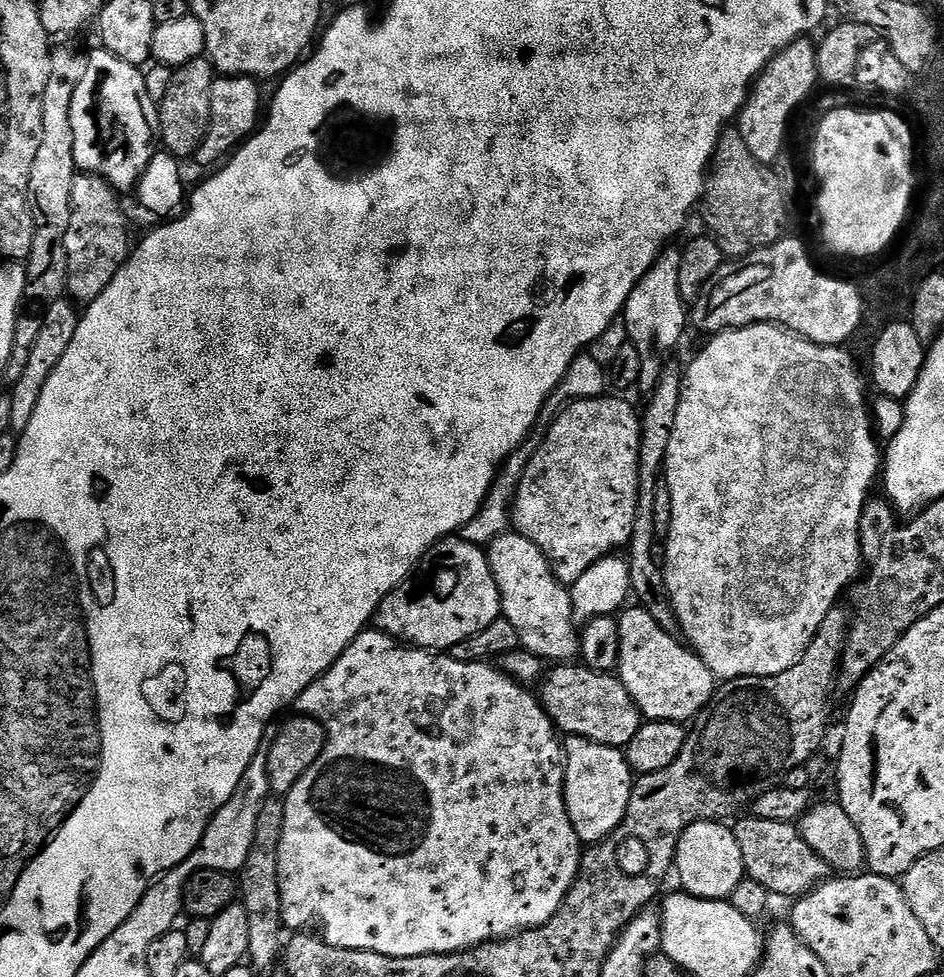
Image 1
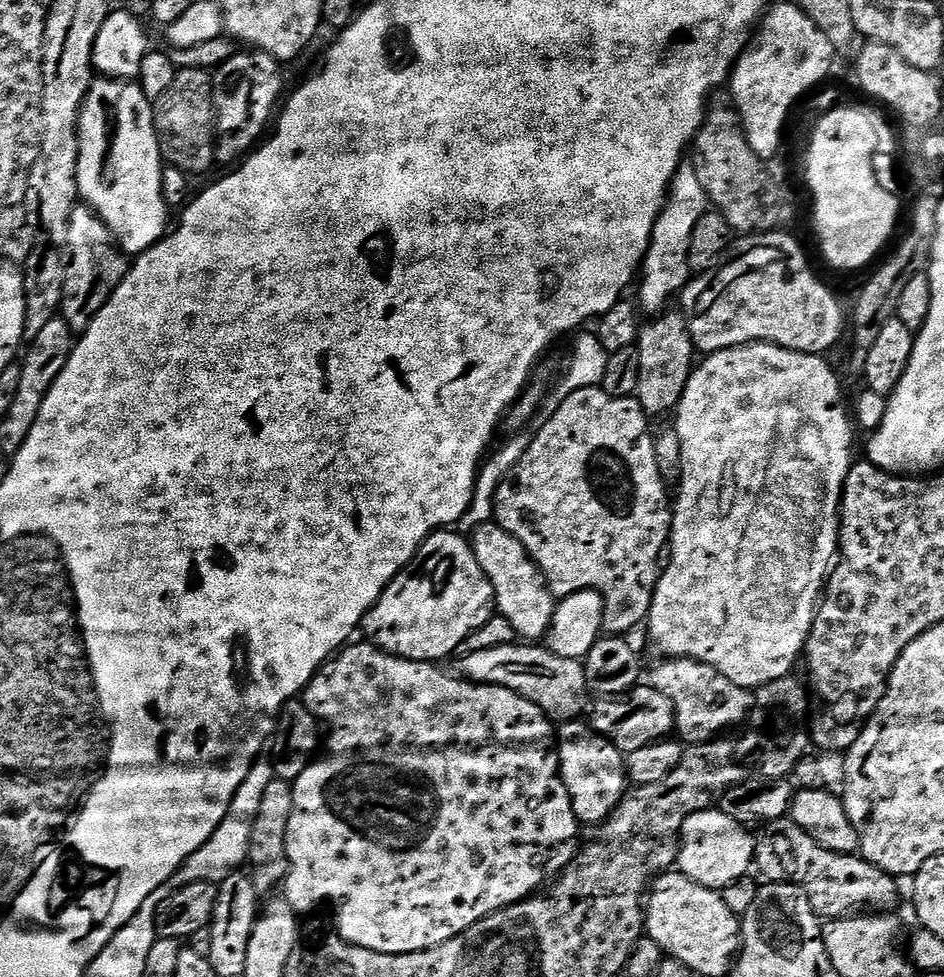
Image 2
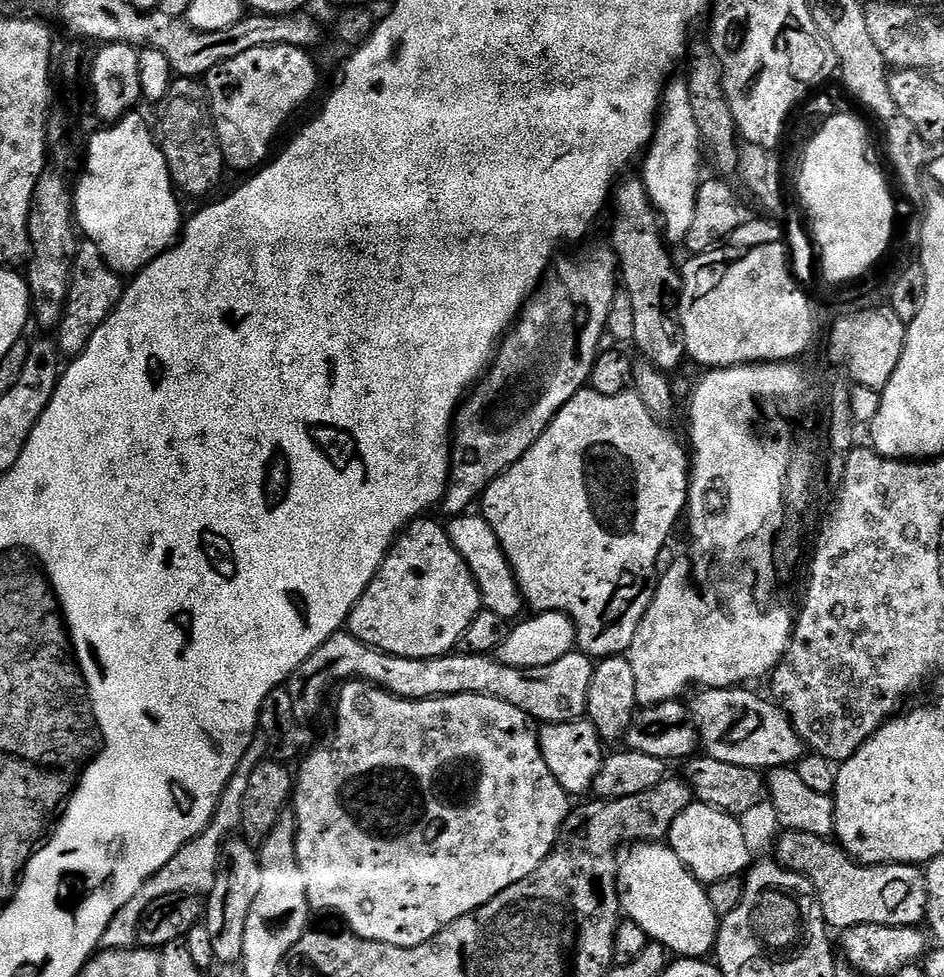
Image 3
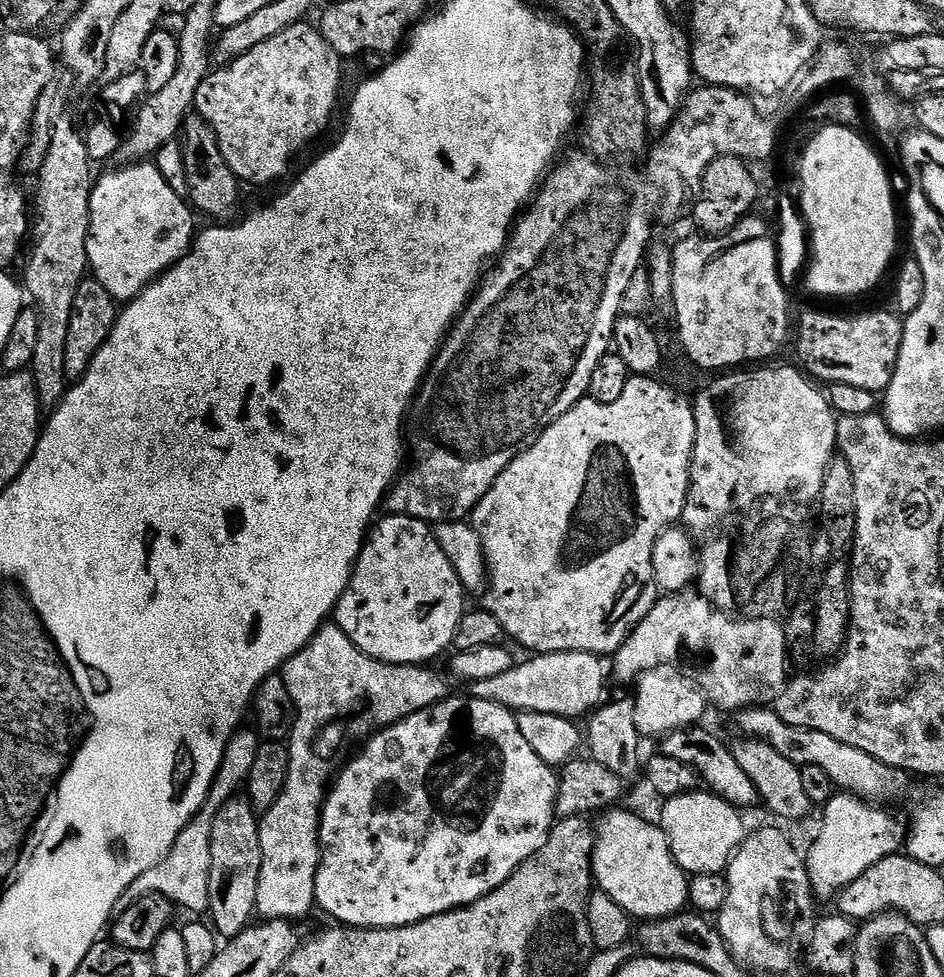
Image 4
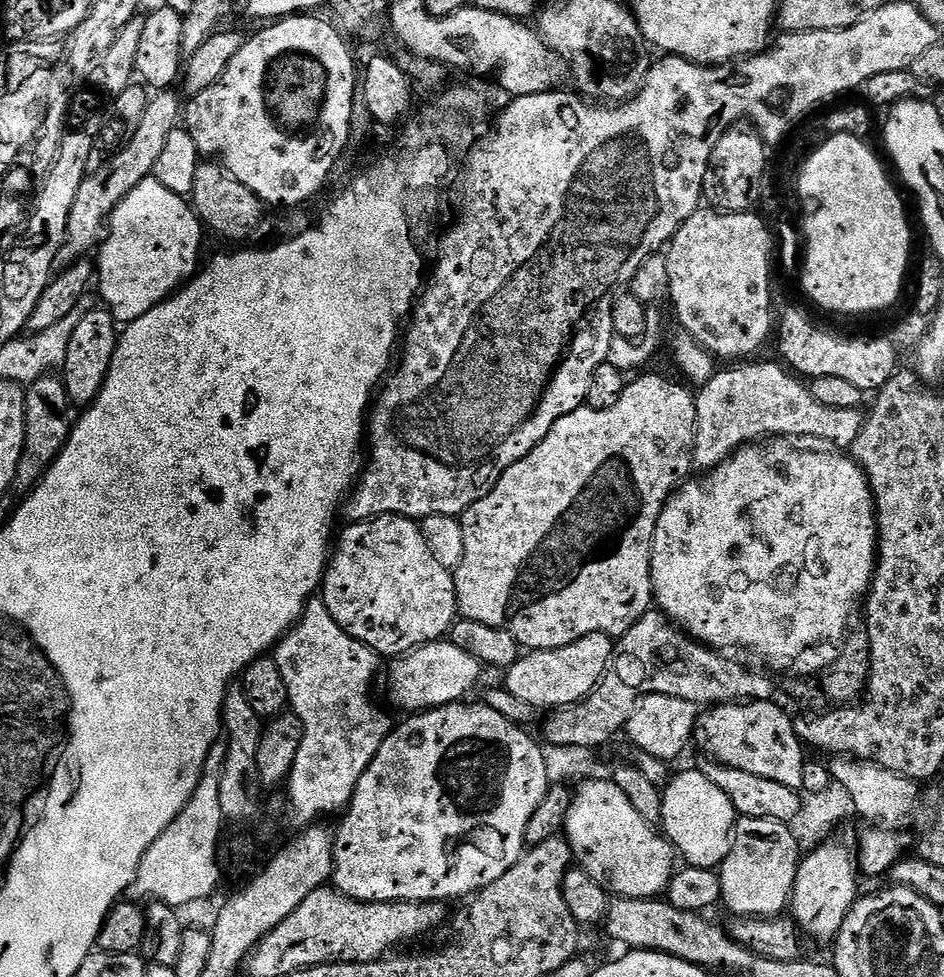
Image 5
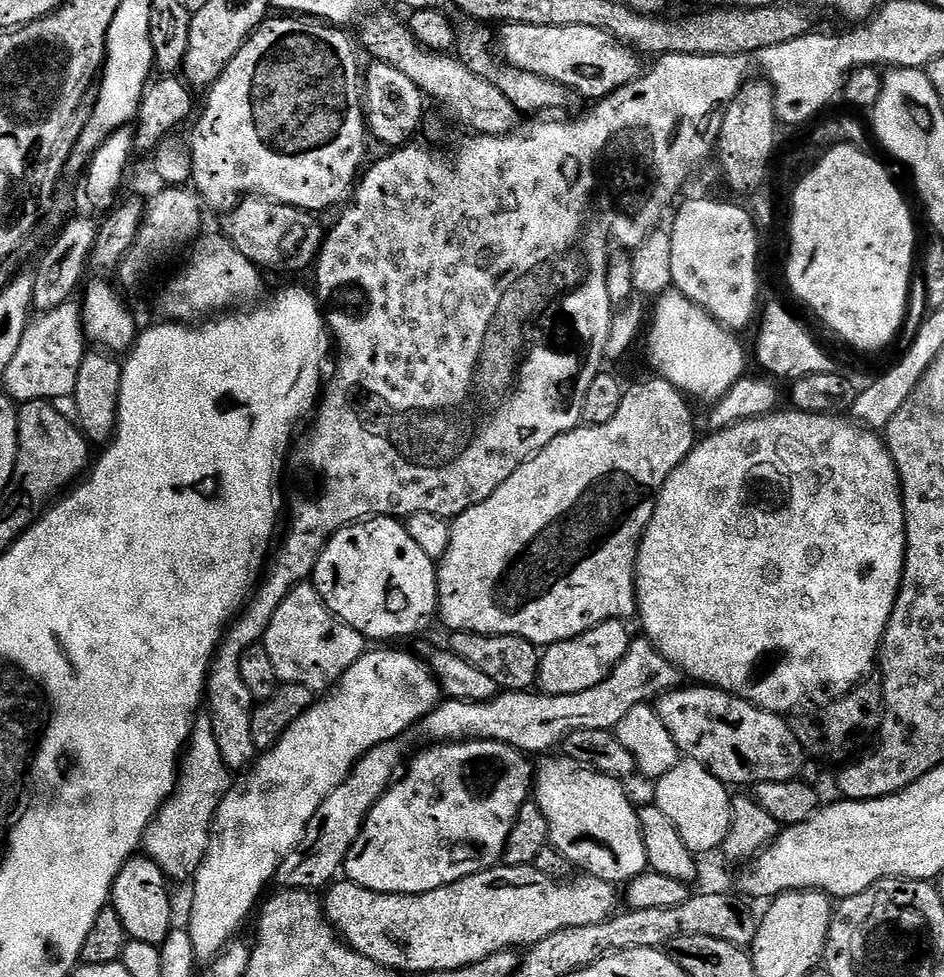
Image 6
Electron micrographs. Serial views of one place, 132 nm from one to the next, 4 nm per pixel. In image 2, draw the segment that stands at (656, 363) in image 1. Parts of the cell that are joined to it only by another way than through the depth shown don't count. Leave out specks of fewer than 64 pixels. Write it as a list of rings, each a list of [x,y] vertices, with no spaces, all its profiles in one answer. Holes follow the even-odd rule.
[[[690,162],[681,163],[672,183],[668,185],[668,199],[665,200],[664,209],[654,222],[644,262],[638,273],[638,288],[640,284],[638,304],[643,311],[645,308],[646,311],[652,312],[648,314],[663,313],[671,305],[668,303],[675,296],[677,299],[688,287],[694,276],[688,257],[690,234],[694,234],[698,218],[702,218],[709,208],[708,195],[702,190],[702,182],[698,182],[698,174],[694,174],[694,166]]]

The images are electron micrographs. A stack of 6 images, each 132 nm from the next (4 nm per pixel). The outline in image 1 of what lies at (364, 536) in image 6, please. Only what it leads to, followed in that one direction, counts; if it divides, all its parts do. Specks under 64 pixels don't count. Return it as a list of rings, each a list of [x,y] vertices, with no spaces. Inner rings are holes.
[[[445,538],[437,542],[437,544],[420,559],[419,564],[416,565],[416,571],[413,572],[407,580],[403,580],[403,582],[377,606],[374,624],[379,631],[384,632],[388,636],[393,636],[394,639],[403,642],[405,645],[429,650],[450,650],[458,642],[462,642],[466,638],[470,638],[474,634],[486,630],[486,626],[490,626],[490,622],[501,619],[501,616],[500,591],[498,590],[498,582],[494,582],[494,574],[488,565],[487,551],[485,551],[481,545],[471,544],[459,538]]]

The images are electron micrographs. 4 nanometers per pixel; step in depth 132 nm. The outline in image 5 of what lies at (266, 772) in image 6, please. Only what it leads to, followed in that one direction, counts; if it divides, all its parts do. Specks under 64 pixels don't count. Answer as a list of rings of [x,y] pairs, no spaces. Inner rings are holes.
[[[447,639],[435,640],[432,644],[424,644],[421,648],[414,648],[404,655],[395,657],[388,668],[388,696],[400,708],[405,708],[405,713],[419,714],[429,708],[441,708],[447,704],[455,704],[463,701],[464,696],[480,680],[482,665],[475,660],[466,650],[458,650]]]

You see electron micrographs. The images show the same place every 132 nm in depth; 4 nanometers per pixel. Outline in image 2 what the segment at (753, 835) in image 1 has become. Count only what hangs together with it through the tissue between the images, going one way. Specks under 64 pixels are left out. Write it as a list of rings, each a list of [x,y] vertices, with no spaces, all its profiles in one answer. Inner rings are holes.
[[[791,818],[775,820],[772,824],[763,825],[761,836],[755,837],[756,858],[754,868],[765,881],[774,884],[797,884],[810,898],[810,906],[814,906],[816,915],[821,921],[840,920],[844,916],[863,913],[865,910],[892,910],[896,899],[900,896],[900,888],[897,877],[884,872],[877,864],[872,864],[859,854],[846,852],[831,852],[826,850],[806,830],[802,830]]]

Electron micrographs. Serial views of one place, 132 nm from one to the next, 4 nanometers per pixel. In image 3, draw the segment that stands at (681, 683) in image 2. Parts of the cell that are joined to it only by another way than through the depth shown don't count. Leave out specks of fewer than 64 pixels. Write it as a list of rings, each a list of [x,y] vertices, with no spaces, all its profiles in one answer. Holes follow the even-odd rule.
[[[744,686],[734,688],[706,688],[697,691],[690,703],[690,719],[696,725],[696,735],[703,751],[730,762],[730,766],[746,766],[771,770],[795,765],[806,755],[806,745],[784,715],[784,709],[771,699],[763,700]]]

